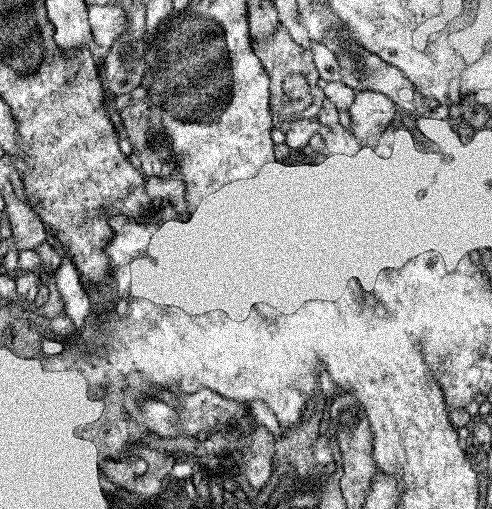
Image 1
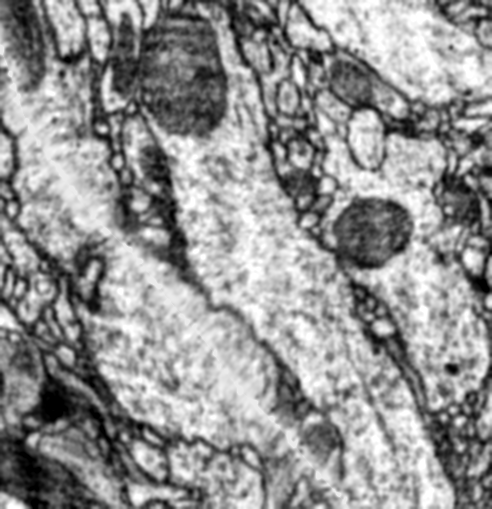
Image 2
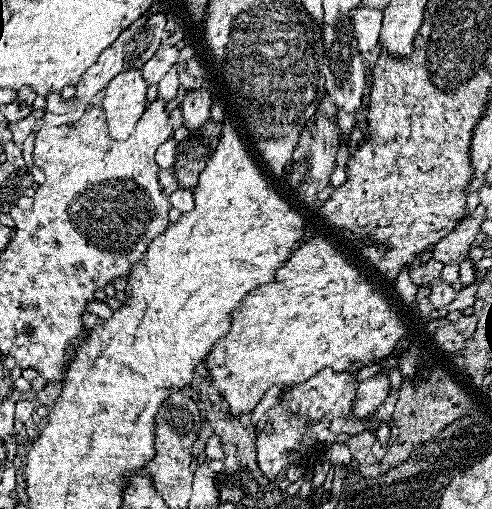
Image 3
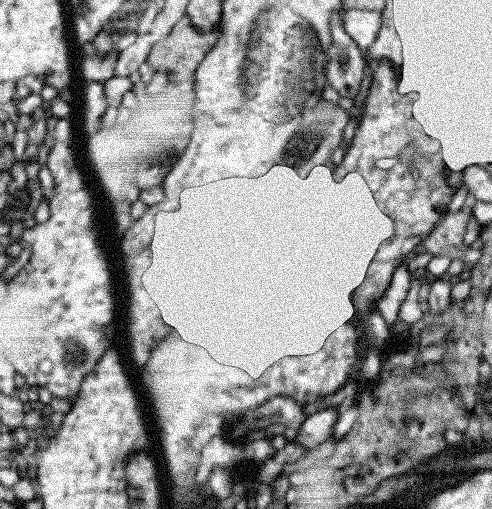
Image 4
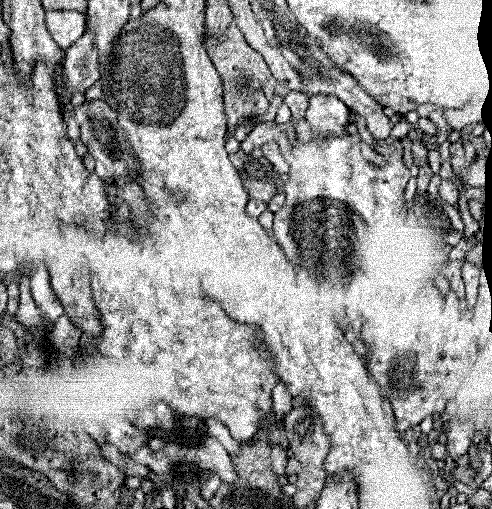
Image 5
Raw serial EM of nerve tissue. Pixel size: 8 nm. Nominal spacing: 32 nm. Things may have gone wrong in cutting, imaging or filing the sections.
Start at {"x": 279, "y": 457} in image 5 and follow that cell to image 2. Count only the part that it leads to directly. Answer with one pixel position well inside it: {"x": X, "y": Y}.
{"x": 302, "y": 490}

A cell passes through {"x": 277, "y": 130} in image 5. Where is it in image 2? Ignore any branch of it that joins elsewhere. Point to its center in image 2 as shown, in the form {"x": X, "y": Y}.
{"x": 300, "y": 154}

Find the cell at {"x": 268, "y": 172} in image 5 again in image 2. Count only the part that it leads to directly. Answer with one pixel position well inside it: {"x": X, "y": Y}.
{"x": 298, "y": 185}

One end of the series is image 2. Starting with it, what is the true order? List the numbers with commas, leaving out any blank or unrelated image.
2, 3, 1, 4, 5

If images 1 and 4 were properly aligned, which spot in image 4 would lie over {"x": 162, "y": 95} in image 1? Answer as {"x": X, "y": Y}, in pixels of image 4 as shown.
{"x": 306, "y": 98}

